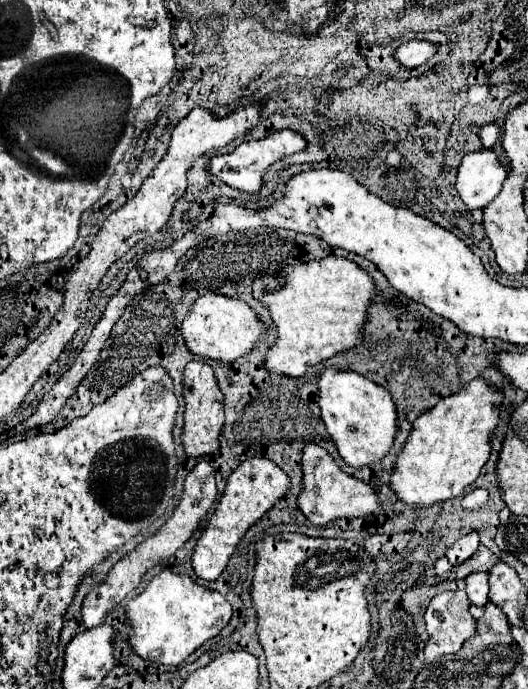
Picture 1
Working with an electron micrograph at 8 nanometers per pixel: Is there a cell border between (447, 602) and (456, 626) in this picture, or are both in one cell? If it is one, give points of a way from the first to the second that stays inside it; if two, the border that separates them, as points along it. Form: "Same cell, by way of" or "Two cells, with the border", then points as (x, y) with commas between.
Same cell, by way of (455, 614)

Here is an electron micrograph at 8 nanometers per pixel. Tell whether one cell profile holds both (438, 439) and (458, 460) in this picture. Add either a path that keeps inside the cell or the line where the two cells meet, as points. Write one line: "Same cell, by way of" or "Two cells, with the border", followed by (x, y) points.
Same cell, by way of (455, 441)

